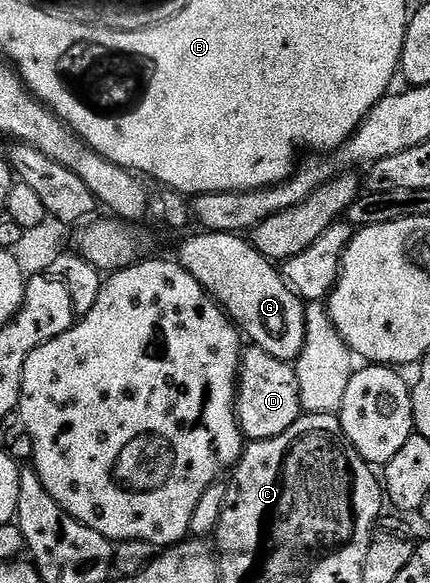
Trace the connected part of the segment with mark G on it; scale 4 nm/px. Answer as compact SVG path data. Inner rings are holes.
M198 232L179 248L176 258L253 345L276 360L297 363L306 339L306 306L282 279L281 269L265 258L253 241L240 234Z

